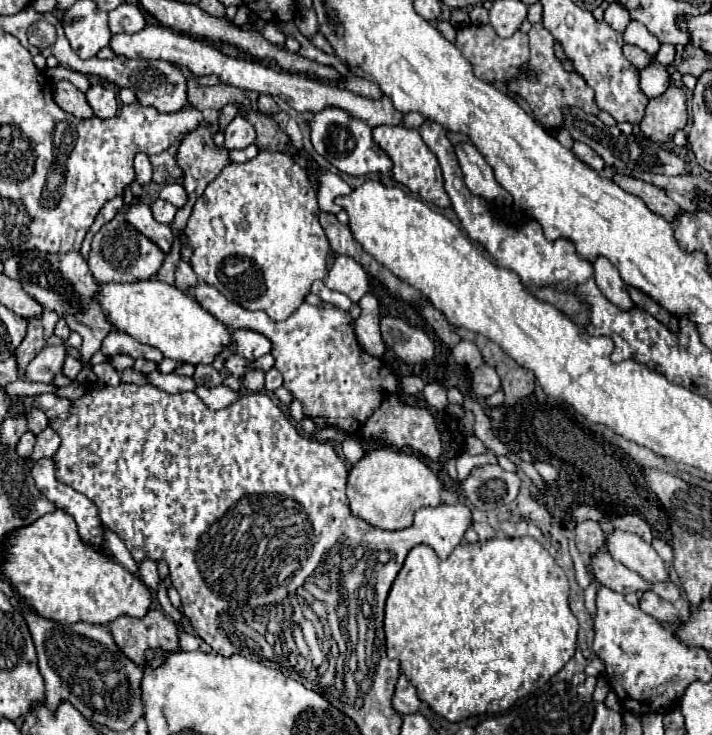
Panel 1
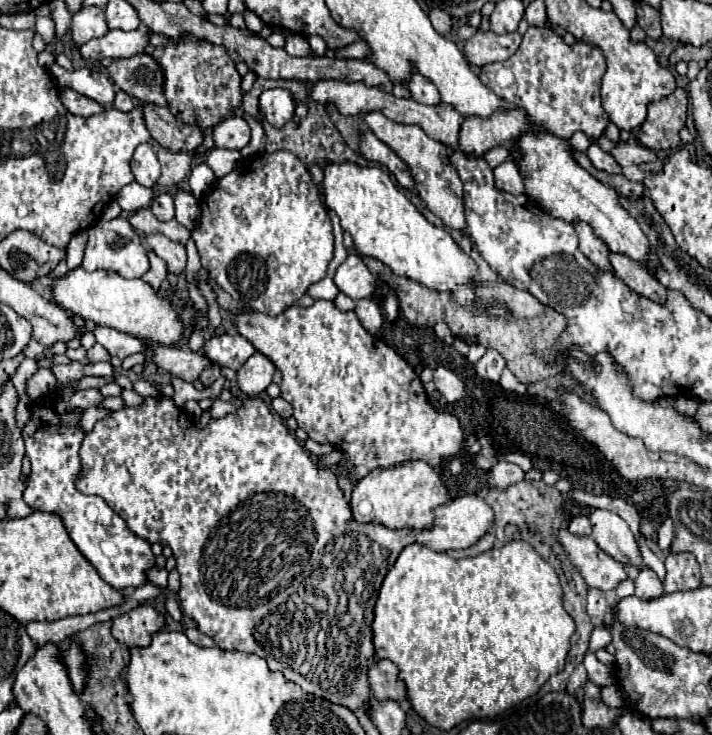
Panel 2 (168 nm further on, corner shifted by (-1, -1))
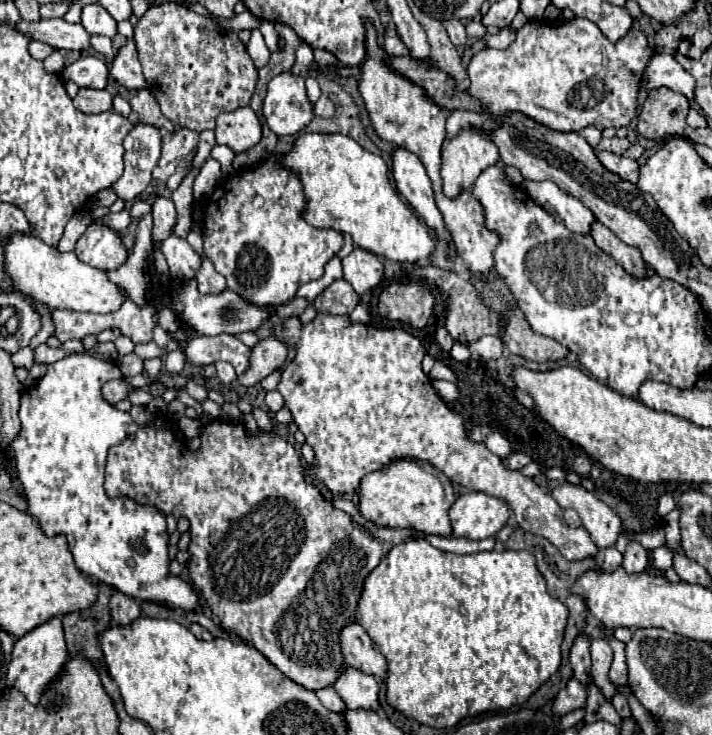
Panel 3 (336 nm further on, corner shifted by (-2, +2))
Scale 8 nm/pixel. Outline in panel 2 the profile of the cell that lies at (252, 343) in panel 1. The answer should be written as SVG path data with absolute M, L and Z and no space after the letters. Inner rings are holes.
M230 334L208 338L202 350L208 360L220 366L228 366L232 370L238 370L256 352L256 348L246 338Z

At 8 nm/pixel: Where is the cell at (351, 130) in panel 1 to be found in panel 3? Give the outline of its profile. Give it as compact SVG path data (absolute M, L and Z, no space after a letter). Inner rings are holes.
M397 147L393 151L393 177L395 177L395 185L399 193L411 203L417 215L423 217L427 227L431 227L445 241L451 241L451 235L433 199L429 175L425 173L425 167L419 161L419 157L407 149Z

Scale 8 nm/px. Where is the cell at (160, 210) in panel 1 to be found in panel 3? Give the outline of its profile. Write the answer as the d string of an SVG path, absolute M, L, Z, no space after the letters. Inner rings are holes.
M157 197L157 201L153 203L153 243L161 245L161 241L171 235L171 229L175 225L177 219L177 211L175 205L169 197Z

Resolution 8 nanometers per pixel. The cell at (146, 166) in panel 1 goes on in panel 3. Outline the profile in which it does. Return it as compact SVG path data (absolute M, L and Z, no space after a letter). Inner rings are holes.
M137 123L125 137L125 173L113 185L117 197L133 201L151 183L151 173L161 157L161 133L153 125Z

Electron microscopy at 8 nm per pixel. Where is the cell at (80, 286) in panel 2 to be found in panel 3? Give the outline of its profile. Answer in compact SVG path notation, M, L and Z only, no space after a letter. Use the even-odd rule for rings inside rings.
M13 235L5 243L5 271L21 293L35 297L53 309L111 313L117 311L125 299L121 289L109 281L105 271L81 263L75 253L59 253L35 235Z

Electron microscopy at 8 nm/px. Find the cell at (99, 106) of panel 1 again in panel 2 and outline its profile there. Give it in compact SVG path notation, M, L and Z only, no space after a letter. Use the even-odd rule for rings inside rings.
M54 63L50 67L50 73L57 81L59 89L64 86L100 102L102 106L110 106L114 102L114 82L100 70L80 68L76 72L68 72Z

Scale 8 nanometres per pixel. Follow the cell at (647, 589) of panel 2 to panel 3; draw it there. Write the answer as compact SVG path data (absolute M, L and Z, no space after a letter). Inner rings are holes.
M629 543L623 557L623 569L629 575L633 575L647 571L647 567L649 567L649 553L639 543Z

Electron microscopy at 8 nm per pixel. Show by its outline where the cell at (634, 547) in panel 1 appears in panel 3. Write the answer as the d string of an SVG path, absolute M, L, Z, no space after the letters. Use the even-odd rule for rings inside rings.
M571 483L555 487L551 495L559 503L559 507L573 507L581 515L583 527L589 531L599 549L615 547L619 535L623 533L623 521L609 505L599 501L581 485Z

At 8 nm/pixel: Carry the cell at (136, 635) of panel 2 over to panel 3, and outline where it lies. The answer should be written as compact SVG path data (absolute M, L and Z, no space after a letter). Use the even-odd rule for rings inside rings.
M115 593L109 601L109 609L111 609L111 617L115 617L117 625L125 627L131 625L137 617L141 617L141 605L137 599L123 595L123 593Z

